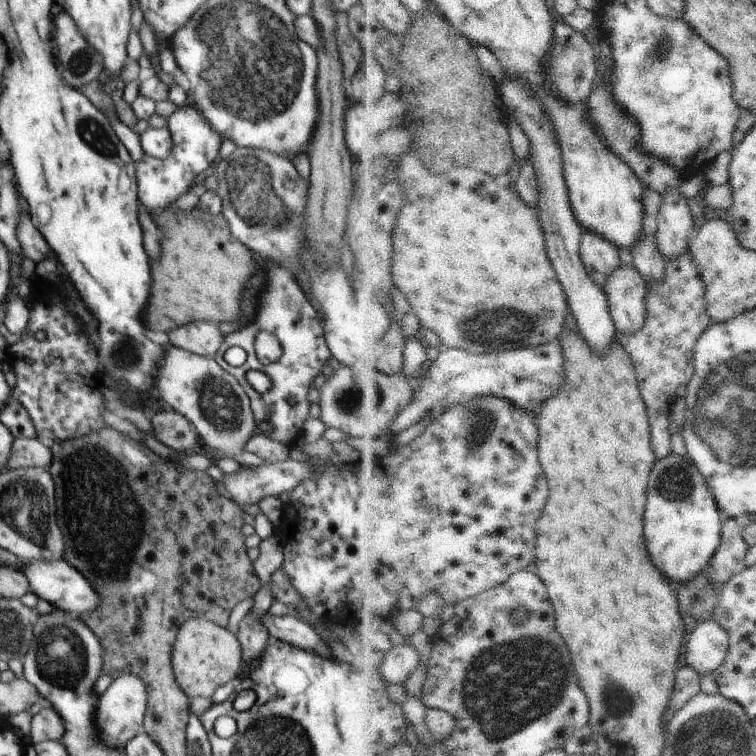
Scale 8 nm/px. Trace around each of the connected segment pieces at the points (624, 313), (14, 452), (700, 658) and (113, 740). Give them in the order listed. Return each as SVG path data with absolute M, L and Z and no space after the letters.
M622 266L608 280L610 310L620 334L634 334L644 330L649 317L649 285L641 270Z
M15 438L6 469L26 467L48 468L52 452L37 438Z
M712 618L701 624L692 635L688 644L688 662L702 676L715 675L718 669L724 666L730 654L730 647L731 638L728 630Z
M121 674L115 678L104 694L98 698L94 720L96 730L102 734L102 742L106 746L114 746L112 750L122 750L127 742L138 736L138 732L144 730L144 717L147 709L147 692L144 682L138 675Z

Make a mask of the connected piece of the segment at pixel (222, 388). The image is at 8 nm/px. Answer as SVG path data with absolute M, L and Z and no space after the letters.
M176 346L164 350L164 360L156 372L155 395L195 426L202 442L213 452L226 456L240 454L255 427L250 398L241 383L213 357L200 356Z

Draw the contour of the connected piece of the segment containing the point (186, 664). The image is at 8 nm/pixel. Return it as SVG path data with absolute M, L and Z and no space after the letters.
M205 618L183 619L172 651L172 668L178 686L192 700L197 696L212 698L216 688L226 682L236 682L242 664L242 646L229 629Z

